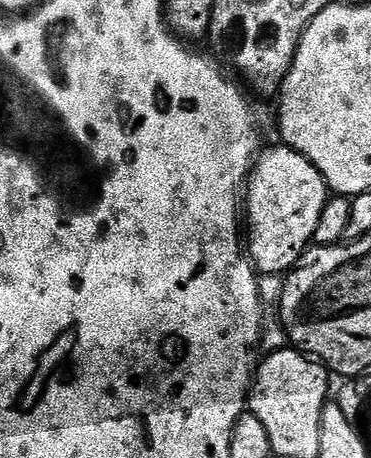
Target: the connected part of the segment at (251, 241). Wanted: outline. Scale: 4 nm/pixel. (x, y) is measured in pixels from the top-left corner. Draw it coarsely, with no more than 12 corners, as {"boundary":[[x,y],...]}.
{"boundary":[[285,144],[244,187],[244,250],[285,275],[313,243],[328,187]]}

